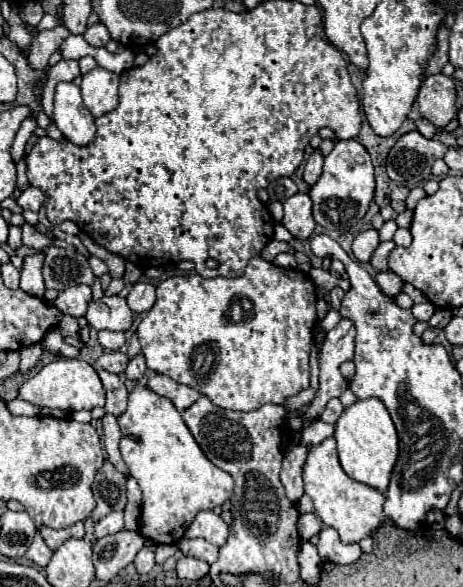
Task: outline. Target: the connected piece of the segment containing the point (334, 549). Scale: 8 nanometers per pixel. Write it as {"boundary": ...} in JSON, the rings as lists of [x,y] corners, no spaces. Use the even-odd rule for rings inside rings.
{"boundary":[[[324,527],[320,531],[318,551],[322,561],[334,561],[334,563],[354,563],[362,555],[358,543],[344,545],[338,537],[338,531],[332,527]]]}

